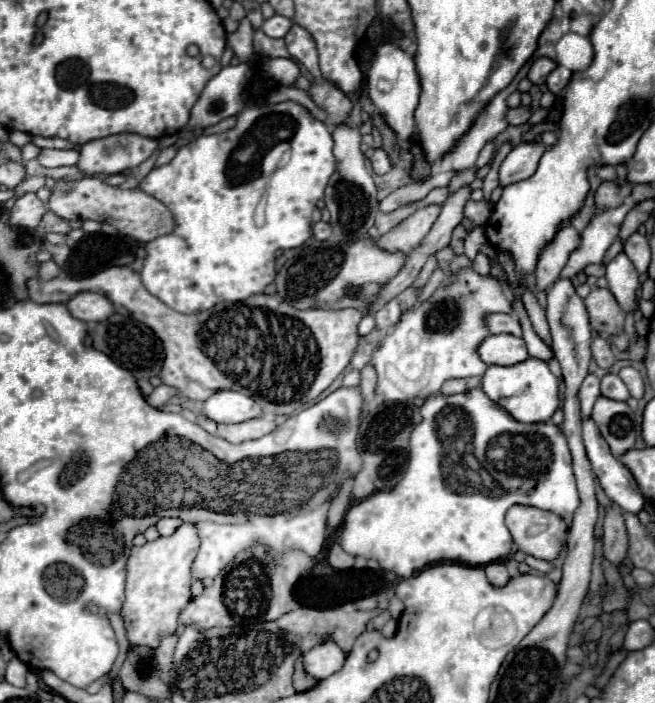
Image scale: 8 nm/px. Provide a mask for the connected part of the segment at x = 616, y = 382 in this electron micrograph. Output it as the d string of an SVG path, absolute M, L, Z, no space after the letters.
M612 372L602 378L600 392L602 392L602 396L606 396L610 400L628 400L630 398L626 384L620 380L618 374L612 374Z

